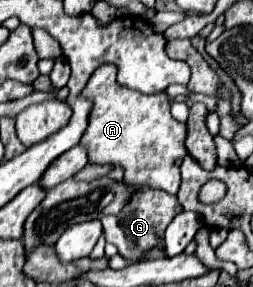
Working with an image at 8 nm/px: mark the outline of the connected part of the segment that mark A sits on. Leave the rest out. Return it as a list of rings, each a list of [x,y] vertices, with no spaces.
[[[115,64],[99,66],[95,76],[91,76],[83,88],[83,94],[93,102],[89,126],[79,142],[89,150],[89,162],[121,166],[125,170],[127,186],[153,186],[167,190],[169,194],[177,194],[181,186],[181,174],[175,162],[187,154],[187,126],[179,124],[171,116],[169,96],[165,92],[147,96],[121,86],[117,82]]]

